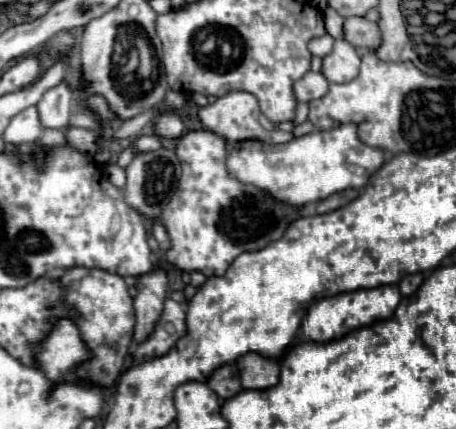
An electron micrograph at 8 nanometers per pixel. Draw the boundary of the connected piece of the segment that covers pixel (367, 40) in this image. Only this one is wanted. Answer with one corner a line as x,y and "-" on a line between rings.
348,18
344,24
344,32
346,32
346,40
352,46
362,46
370,50
376,50
382,40
378,24
368,22
366,18

